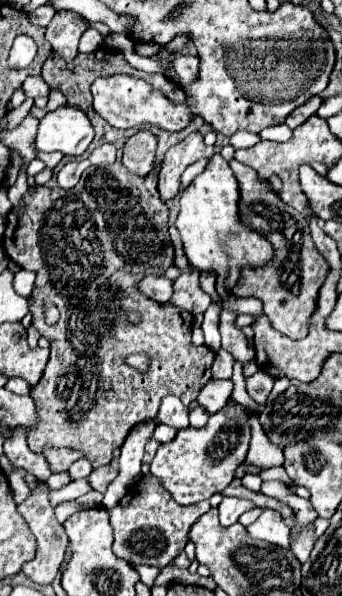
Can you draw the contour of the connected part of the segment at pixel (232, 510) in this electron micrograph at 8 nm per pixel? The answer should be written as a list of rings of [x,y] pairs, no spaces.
[[[224,496],[224,500],[218,506],[218,510],[220,510],[220,524],[222,526],[232,526],[234,522],[238,522],[238,518],[246,510],[252,510],[252,502],[250,500],[240,500],[240,498]]]

